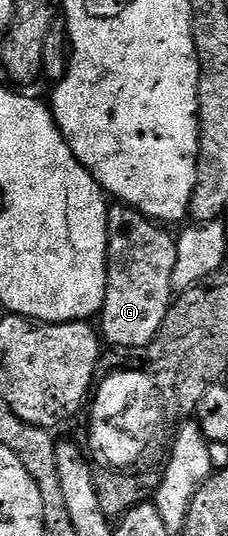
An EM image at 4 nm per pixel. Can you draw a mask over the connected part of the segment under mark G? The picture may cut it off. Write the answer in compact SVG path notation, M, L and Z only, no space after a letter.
M119 202L113 203L108 209L108 277L106 278L106 298L104 299L104 306L98 313L98 331L102 337L105 345L111 346L116 350L129 350L128 348L137 348L143 350L147 348L151 340L158 334L158 330L162 326L162 322L166 318L166 314L170 310L174 293L171 288L171 278L173 277L176 240L173 233L170 234L167 227L161 226L157 221L151 220L148 216L144 216L137 208L129 208L127 204Z

